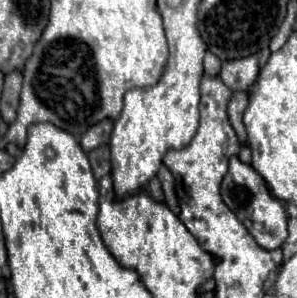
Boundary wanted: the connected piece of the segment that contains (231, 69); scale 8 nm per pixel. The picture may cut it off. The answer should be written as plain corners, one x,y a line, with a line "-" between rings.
247,56
241,60
223,62
219,78
233,90
233,92
247,92
259,76
259,62
257,56

